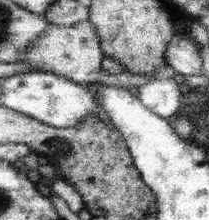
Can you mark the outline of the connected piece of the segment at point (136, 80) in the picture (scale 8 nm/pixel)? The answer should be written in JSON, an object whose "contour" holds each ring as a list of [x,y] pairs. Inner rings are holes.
{"contour":[[[88,21],[76,23],[71,27],[59,27],[50,24],[46,34],[40,37],[36,43],[32,43],[32,47],[17,62],[27,64],[32,70],[51,72],[81,85],[102,83],[102,85],[117,88],[127,87],[128,85],[141,87],[153,79],[175,79],[178,74],[169,65],[157,70],[156,74],[145,74],[144,76],[129,74],[125,71],[121,74],[110,74],[104,71],[104,58],[99,32],[96,31],[95,24]]]}

